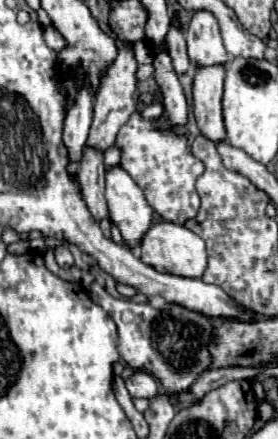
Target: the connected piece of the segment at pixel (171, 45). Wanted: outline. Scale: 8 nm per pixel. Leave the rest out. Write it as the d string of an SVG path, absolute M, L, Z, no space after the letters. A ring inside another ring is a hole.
M169 26L169 32L167 32L167 50L169 50L169 56L173 60L173 68L175 72L183 74L191 68L189 64L189 58L187 58L187 46L185 46L185 36L183 32L177 28L177 26Z

